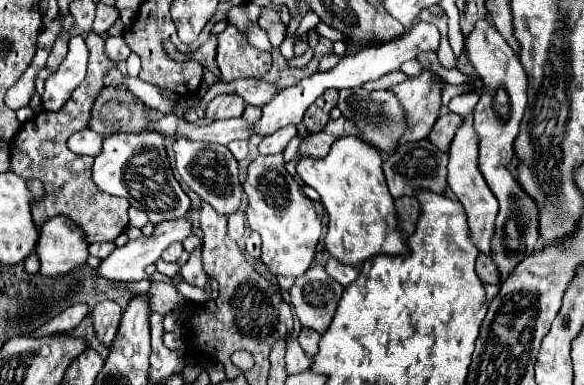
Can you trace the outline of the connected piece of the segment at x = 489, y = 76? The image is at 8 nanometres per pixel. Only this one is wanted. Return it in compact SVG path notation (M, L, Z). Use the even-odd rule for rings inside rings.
M479 20L475 30L465 38L463 52L469 64L475 68L477 76L483 82L481 98L473 110L475 116L475 132L479 134L479 168L495 192L499 200L499 214L495 222L495 232L491 238L491 258L499 268L501 282L511 274L511 270L527 256L533 254L539 242L537 232L537 204L519 188L513 174L507 170L513 154L513 140L519 134L519 124L527 104L527 74L507 44L507 40L499 34L499 30L487 22Z

